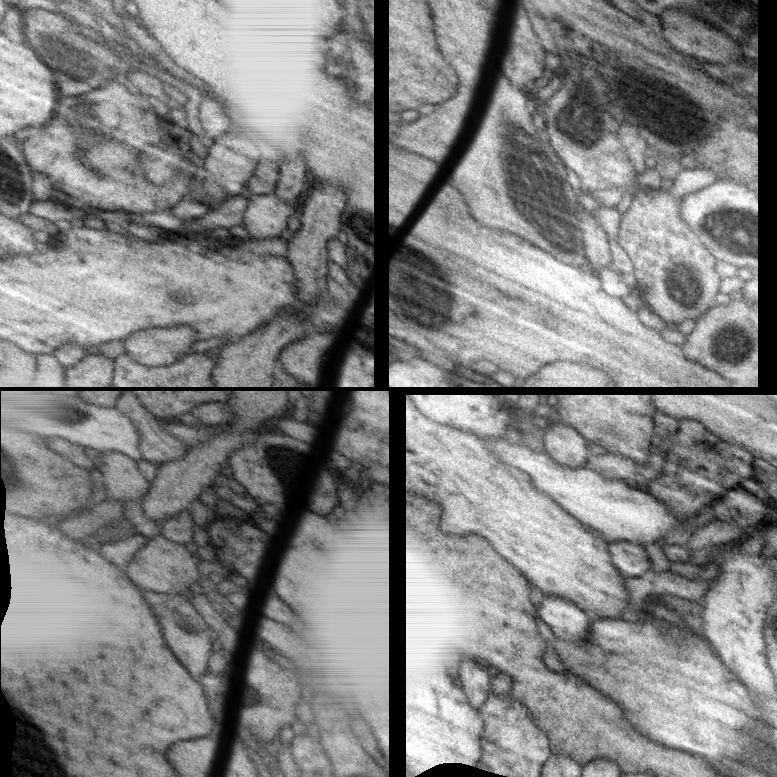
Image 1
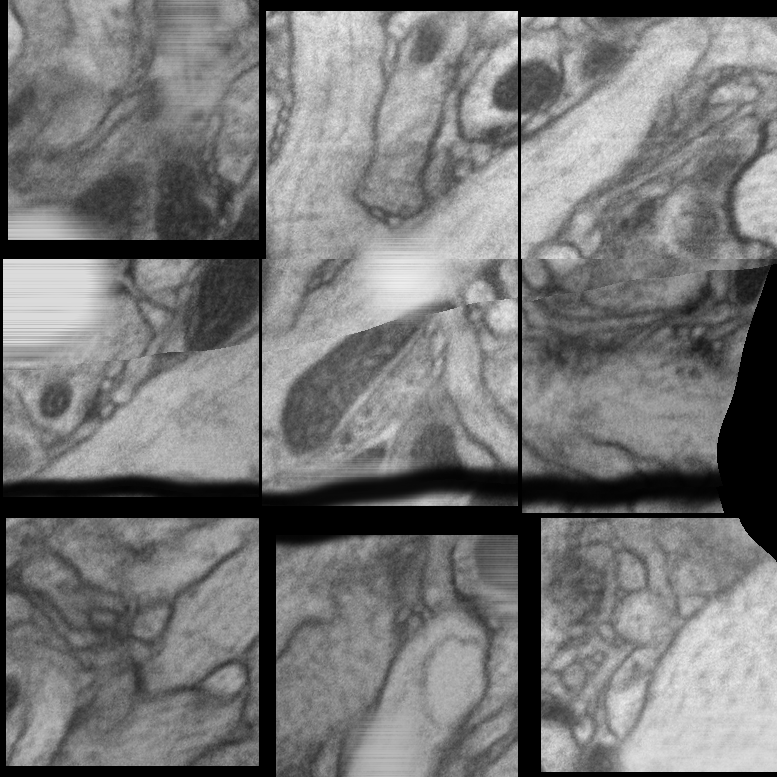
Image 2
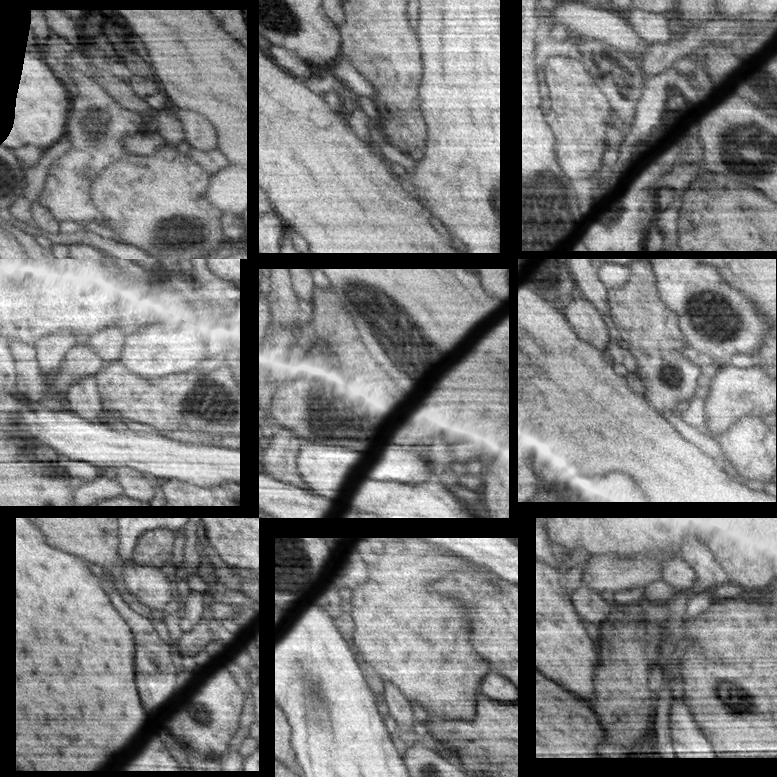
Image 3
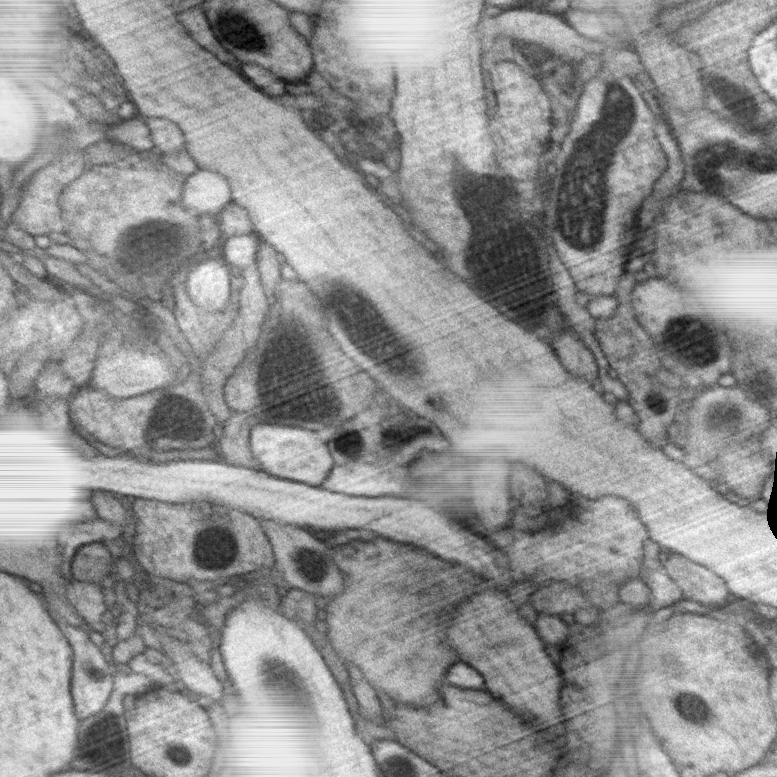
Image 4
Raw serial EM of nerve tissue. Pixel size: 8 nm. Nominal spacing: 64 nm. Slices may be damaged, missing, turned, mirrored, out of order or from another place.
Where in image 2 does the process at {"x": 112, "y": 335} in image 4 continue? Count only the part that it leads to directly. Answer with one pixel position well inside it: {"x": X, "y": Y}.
{"x": 608, "y": 466}

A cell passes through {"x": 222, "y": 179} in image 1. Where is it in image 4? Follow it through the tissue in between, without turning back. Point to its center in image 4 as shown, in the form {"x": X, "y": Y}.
{"x": 206, "y": 191}

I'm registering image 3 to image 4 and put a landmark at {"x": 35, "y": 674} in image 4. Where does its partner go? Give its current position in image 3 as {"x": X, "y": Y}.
{"x": 97, "y": 661}

